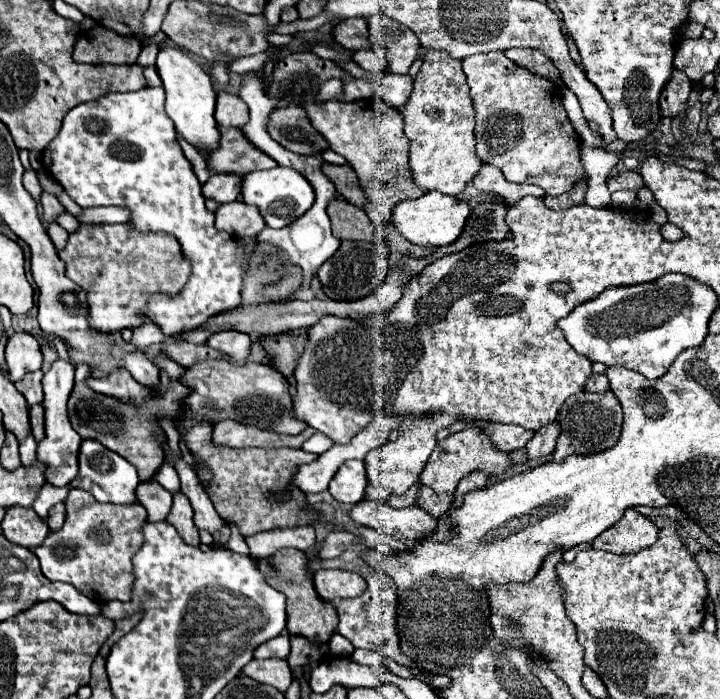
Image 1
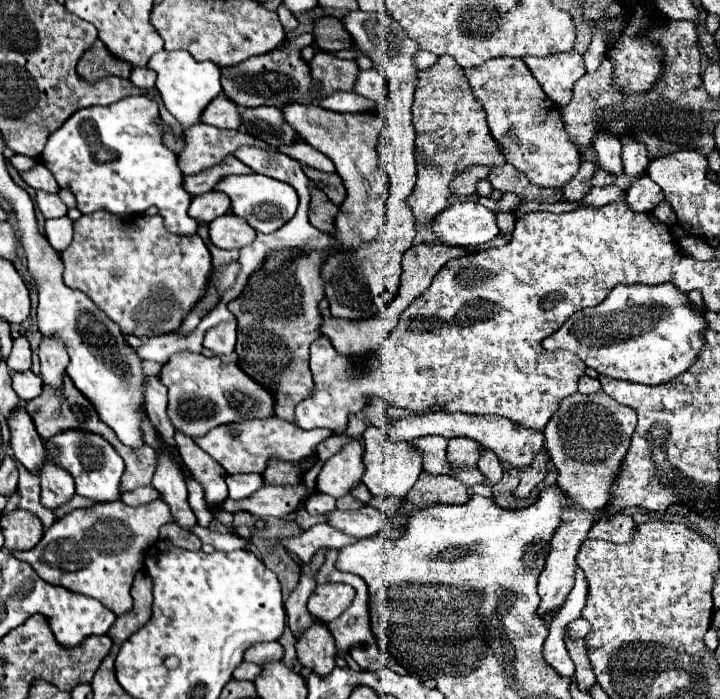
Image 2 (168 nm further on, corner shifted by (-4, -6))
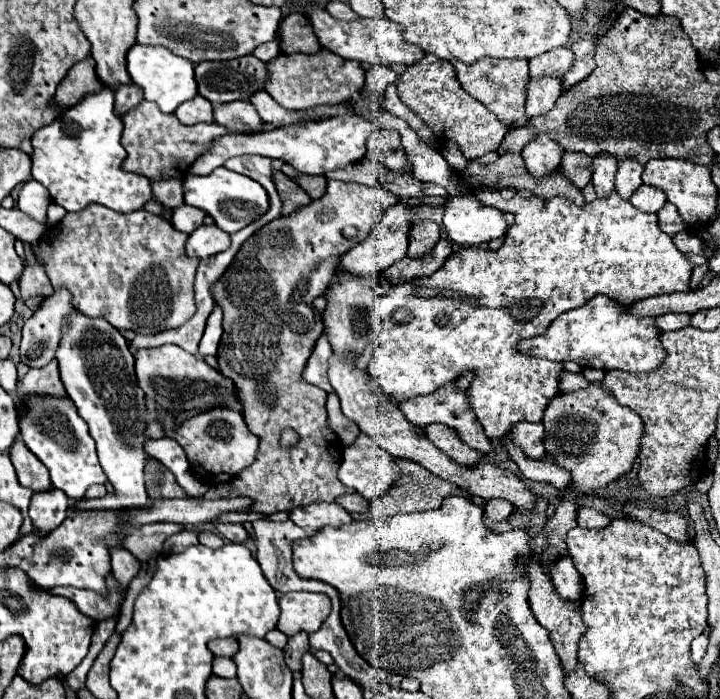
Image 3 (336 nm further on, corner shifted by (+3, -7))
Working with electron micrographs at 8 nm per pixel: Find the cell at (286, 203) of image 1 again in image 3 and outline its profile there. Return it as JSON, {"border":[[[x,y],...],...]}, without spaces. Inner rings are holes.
{"border":[[[219,167],[219,169],[211,171],[209,175],[185,173],[185,177],[183,177],[183,201],[191,207],[205,211],[209,217],[213,217],[215,225],[227,233],[239,231],[241,227],[249,225],[253,219],[261,217],[265,207],[269,205],[265,189],[257,181],[253,181],[245,175],[239,175],[235,171],[229,171],[225,167]]]}

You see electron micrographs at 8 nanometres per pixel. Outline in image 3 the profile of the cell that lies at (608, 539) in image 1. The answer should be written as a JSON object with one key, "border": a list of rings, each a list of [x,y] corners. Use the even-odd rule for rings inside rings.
{"border":[[[579,507],[577,509],[577,525],[583,529],[601,529],[607,527],[611,519],[605,513],[599,513],[591,507]]]}

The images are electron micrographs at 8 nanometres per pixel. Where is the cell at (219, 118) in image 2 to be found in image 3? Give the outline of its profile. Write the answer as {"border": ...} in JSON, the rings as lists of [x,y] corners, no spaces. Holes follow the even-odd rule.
{"border":[[[195,95],[193,99],[181,103],[175,115],[181,123],[187,123],[187,125],[201,123],[201,121],[213,121],[213,107],[207,99],[201,99],[201,95]]]}

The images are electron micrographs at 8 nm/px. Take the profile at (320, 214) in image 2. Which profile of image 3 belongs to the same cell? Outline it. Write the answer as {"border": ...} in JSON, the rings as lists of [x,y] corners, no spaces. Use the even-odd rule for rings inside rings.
{"border":[[[273,169],[273,179],[275,179],[277,191],[279,191],[281,201],[283,201],[283,215],[287,215],[287,213],[295,211],[297,207],[309,203],[309,197],[305,197],[303,191],[293,181],[289,181],[287,175],[283,175],[281,171]]]}

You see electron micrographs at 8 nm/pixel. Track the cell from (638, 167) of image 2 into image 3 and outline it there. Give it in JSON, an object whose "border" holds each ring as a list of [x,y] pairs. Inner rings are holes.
{"border":[[[625,159],[625,163],[619,163],[615,191],[621,195],[621,199],[627,201],[637,191],[637,187],[643,183],[641,173],[643,173],[643,165],[637,163],[635,159]]]}

